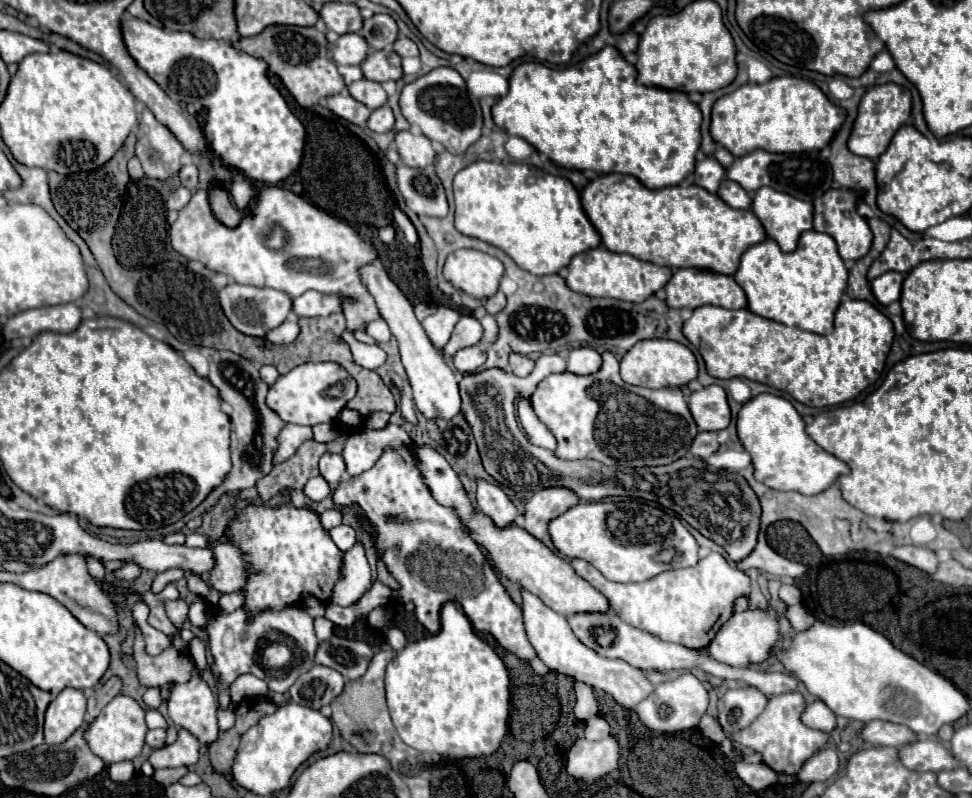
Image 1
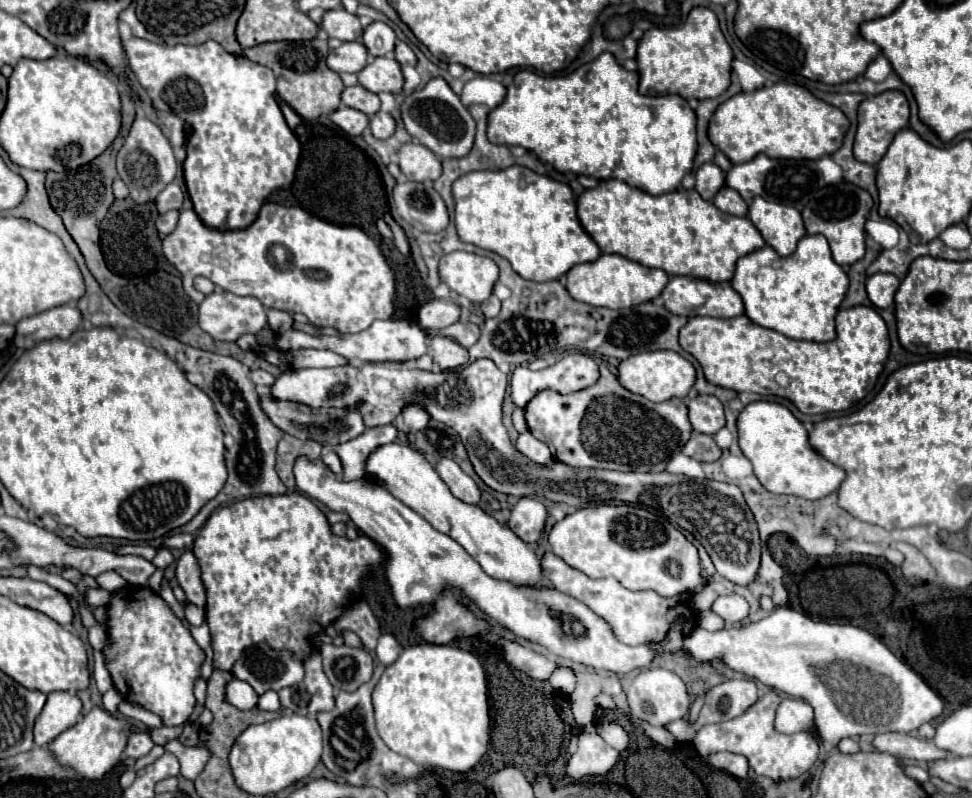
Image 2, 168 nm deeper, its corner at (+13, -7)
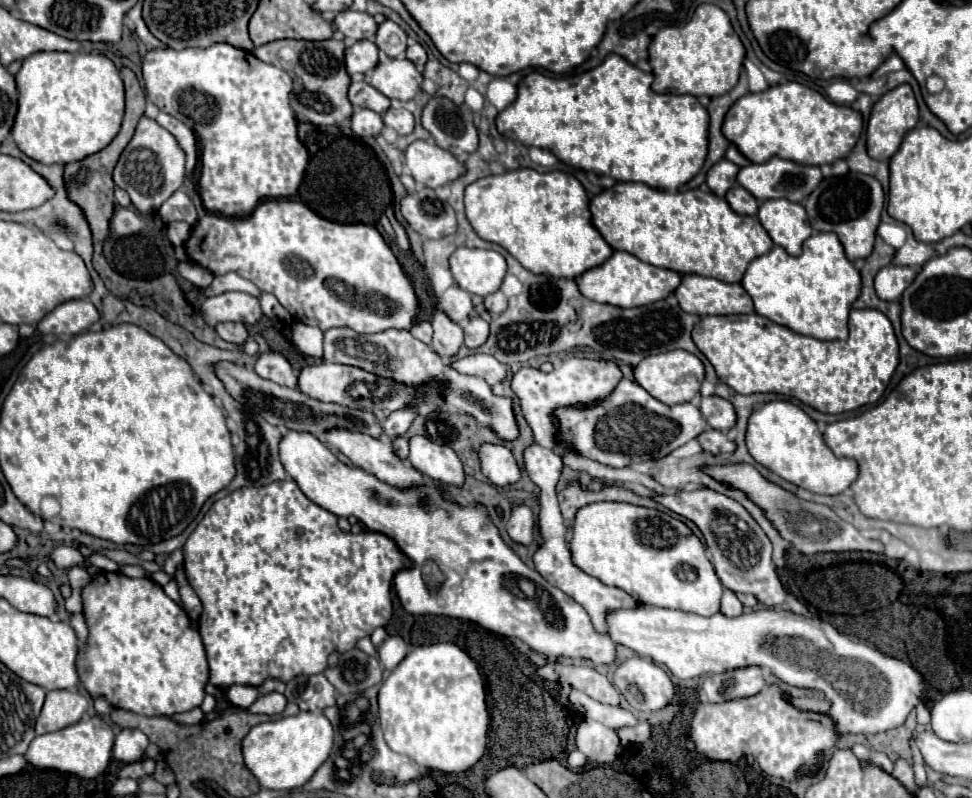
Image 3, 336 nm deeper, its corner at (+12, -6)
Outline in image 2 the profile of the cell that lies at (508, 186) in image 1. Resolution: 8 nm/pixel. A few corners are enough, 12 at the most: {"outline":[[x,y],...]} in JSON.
{"outline":[[515,164],[455,180],[463,242],[533,282],[601,256],[567,184]]}

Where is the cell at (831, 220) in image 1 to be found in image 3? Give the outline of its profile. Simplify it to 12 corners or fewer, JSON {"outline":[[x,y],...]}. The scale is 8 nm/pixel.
{"outline":[[862,173],[824,179],[804,207],[850,261],[870,255],[884,191]]}

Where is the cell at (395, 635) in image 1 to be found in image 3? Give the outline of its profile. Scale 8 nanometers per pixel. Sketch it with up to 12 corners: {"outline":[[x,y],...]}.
{"outline":[[388,637],[378,647],[386,669],[394,669],[406,657],[402,637]]}

